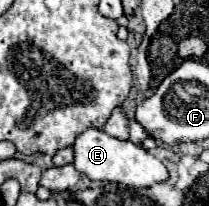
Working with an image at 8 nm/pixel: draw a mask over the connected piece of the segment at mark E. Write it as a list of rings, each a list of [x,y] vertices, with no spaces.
[[[88,128],[76,140],[74,148],[74,166],[80,174],[88,176],[90,180],[104,180],[104,182],[118,182],[128,188],[150,188],[156,182],[168,180],[166,166],[154,158],[150,152],[138,148],[130,140],[116,140],[102,130]]]

